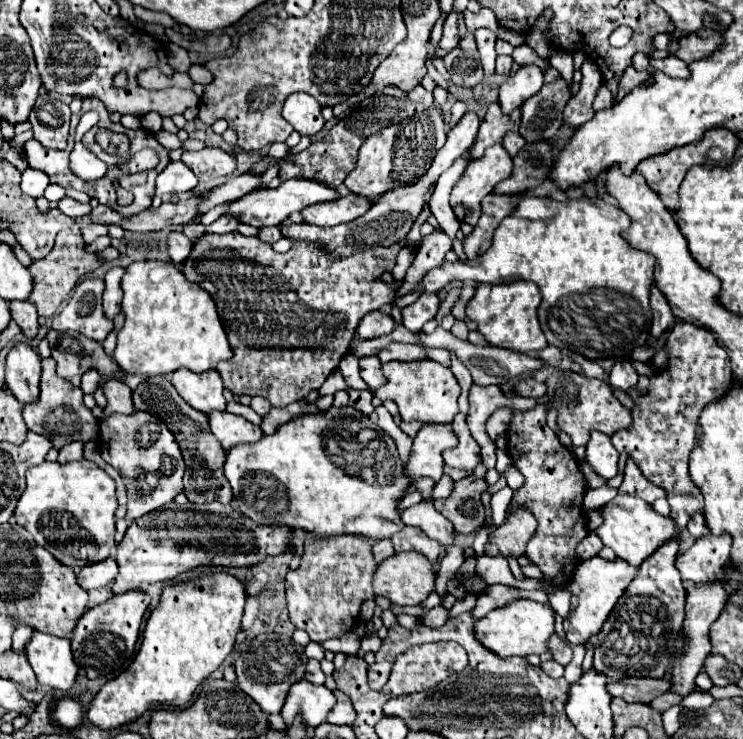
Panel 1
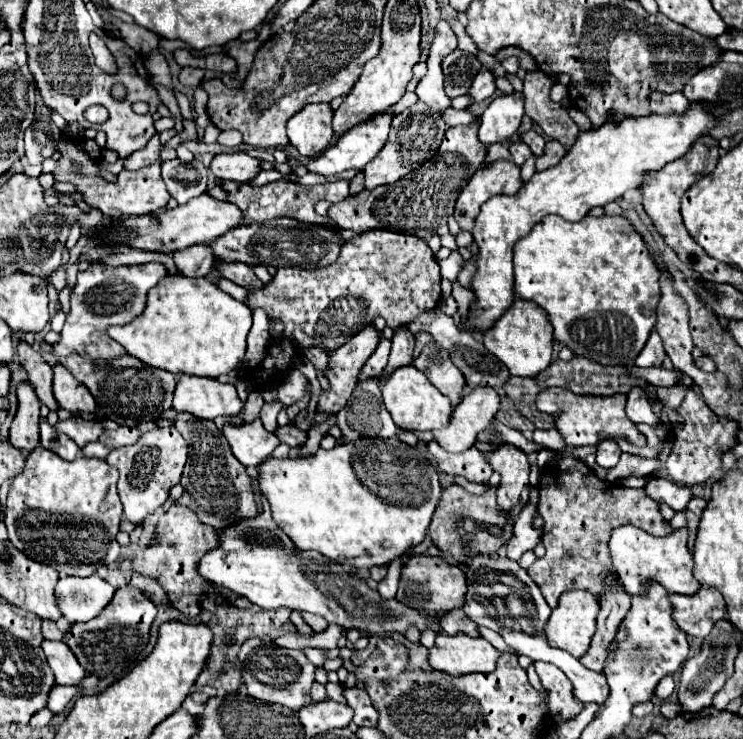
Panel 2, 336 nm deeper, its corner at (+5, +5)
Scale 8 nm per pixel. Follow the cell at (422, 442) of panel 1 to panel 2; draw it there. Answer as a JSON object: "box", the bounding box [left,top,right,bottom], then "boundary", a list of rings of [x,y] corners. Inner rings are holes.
{"box":[435,388,499,452],"boundary":[[[493,388],[469,390],[455,406],[449,418],[449,426],[435,430],[435,440],[447,452],[461,452],[475,444],[479,430],[493,422],[499,408],[499,396]]]}

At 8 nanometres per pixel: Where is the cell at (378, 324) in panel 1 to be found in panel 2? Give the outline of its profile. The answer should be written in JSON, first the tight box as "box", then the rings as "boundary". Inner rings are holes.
{"box":[319,324,379,412],"boundary":[[[369,324],[365,326],[361,332],[357,332],[353,338],[349,338],[349,342],[345,342],[345,346],[337,348],[333,354],[329,354],[329,372],[327,378],[331,382],[331,390],[329,392],[321,392],[319,398],[319,412],[339,412],[355,384],[357,384],[357,376],[361,366],[365,364],[365,360],[373,354],[373,350],[379,344],[379,330]]]}

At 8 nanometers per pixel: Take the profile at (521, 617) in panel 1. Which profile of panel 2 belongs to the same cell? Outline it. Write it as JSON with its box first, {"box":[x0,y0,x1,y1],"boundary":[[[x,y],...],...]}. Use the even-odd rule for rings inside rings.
{"box":[429,632,503,676],"boundary":[[[459,632],[455,636],[439,634],[435,640],[435,646],[429,650],[429,664],[431,668],[453,676],[469,674],[469,672],[493,672],[501,654],[503,652],[495,650],[495,646],[491,646],[483,636],[469,636],[465,632]]]}

